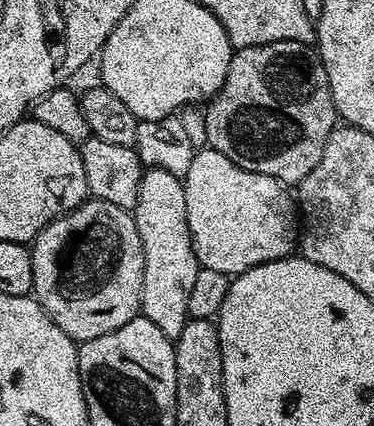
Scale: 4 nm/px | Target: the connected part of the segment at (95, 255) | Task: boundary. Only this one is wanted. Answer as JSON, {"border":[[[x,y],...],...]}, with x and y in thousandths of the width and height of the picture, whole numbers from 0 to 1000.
{"border":[[[230,465],[198,495],[136,516],[88,563],[83,587],[94,631],[88,692],[136,754],[209,808],[275,791],[372,737],[382,688],[382,566],[372,566],[372,538],[353,502],[318,481]]]}

